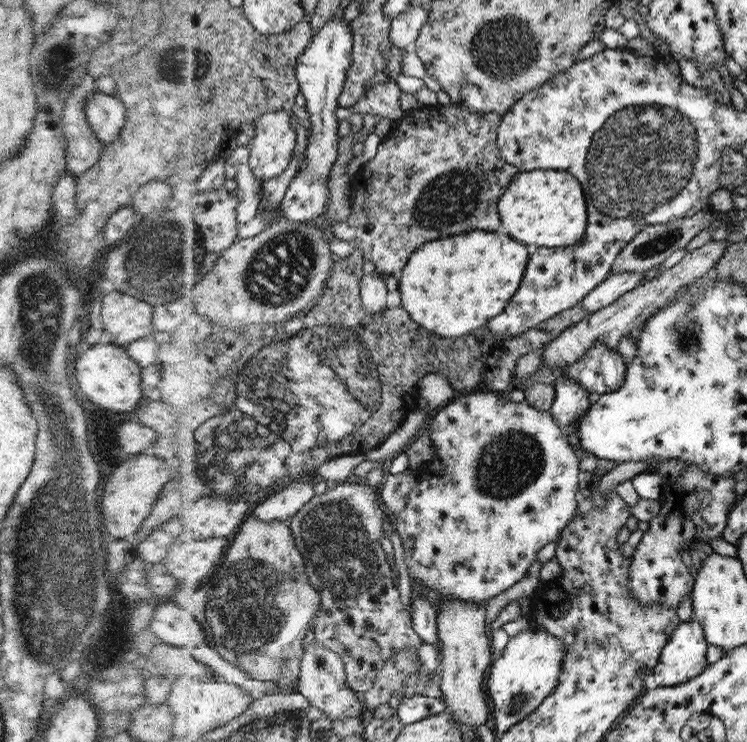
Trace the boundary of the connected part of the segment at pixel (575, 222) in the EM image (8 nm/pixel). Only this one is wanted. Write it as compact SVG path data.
M540 170L521 172L508 188L508 196L500 200L500 216L504 216L503 232L522 244L544 248L569 247L579 243L587 230L587 198L580 181L564 171Z

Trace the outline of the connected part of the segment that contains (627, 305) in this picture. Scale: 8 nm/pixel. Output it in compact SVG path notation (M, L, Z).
M728 240L709 241L700 248L688 251L684 257L674 266L668 268L656 278L649 280L641 286L633 288L626 295L622 295L615 303L601 308L591 315L584 317L580 322L570 325L566 330L543 346L541 364L554 368L565 368L580 360L589 348L596 344L602 344L613 348L618 352L618 345L622 337L640 328L658 308L672 300L673 294L684 285L694 282L703 274L714 270L715 262L722 256L725 248L730 245Z

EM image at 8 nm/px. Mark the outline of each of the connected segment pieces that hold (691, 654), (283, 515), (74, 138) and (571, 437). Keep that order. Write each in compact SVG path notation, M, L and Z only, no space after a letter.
M692 620L681 622L675 629L676 632L671 634L672 640L668 639L662 654L659 656L659 664L647 678L646 686L649 689L684 684L684 682L695 679L707 670L706 649L708 644L706 633L703 631L703 625L699 621Z
M290 484L281 491L272 494L264 500L264 502L258 502L256 506L256 512L252 512L253 515L258 517L260 520L266 522L272 522L273 520L291 520L316 496L314 492L314 486L312 484Z
M86 73L82 82L70 92L63 110L61 121L66 139L66 166L75 178L92 168L103 151L103 144L92 134L84 112L88 96L97 91L96 81Z
M568 377L555 380L554 385L555 397L549 411L559 427L566 433L567 439L578 452L581 460L589 452L581 450L580 441L575 432L577 431L577 420L585 415L591 405L588 399L588 389Z

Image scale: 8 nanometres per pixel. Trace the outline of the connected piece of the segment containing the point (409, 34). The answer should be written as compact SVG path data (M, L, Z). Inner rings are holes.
M421 4L409 7L399 14L391 28L391 39L395 48L414 49L423 28L429 23L431 9L422 8Z

